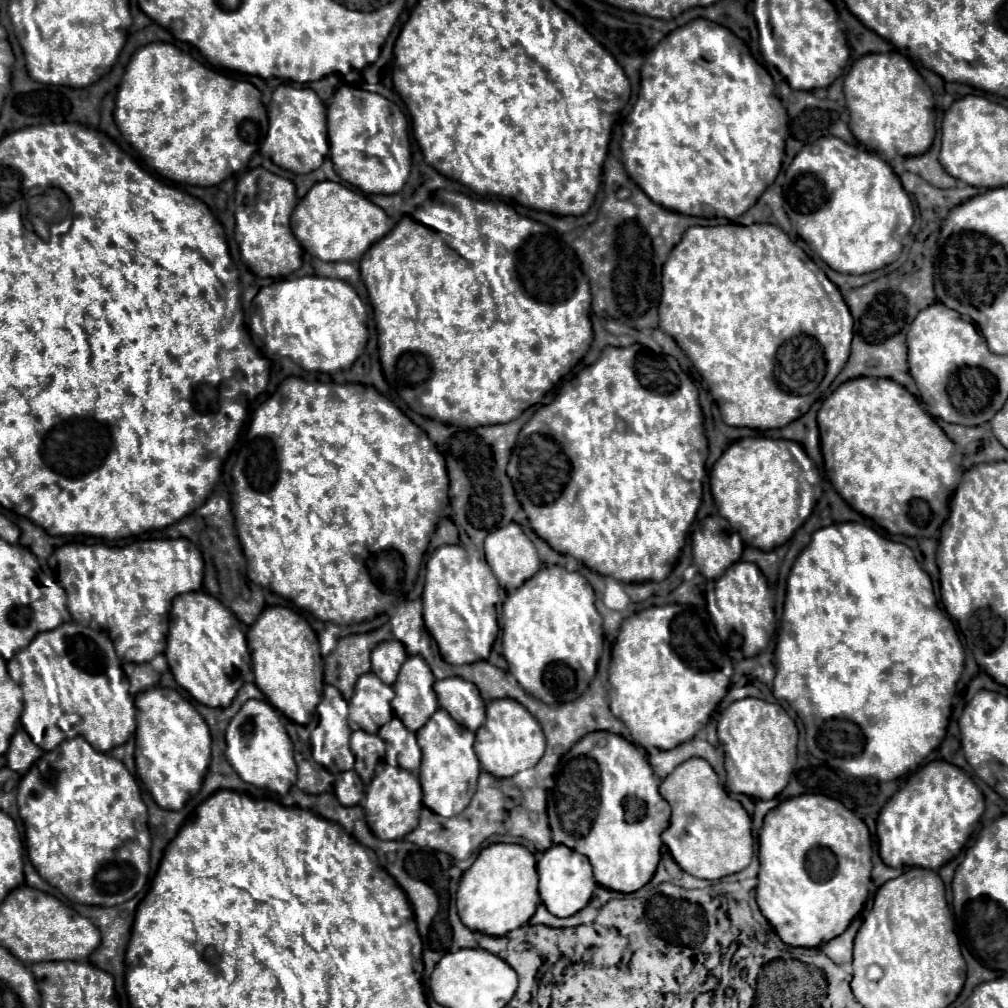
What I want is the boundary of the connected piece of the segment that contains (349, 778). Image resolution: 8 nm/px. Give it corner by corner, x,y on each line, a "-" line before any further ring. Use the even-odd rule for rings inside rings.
354,770
336,776
334,794
342,806
356,806
364,796
364,784

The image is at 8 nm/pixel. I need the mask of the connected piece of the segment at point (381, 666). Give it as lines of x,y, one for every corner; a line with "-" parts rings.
388,640
376,646
372,650
372,672
384,682
384,684
394,684
400,666
406,662
408,654
398,640

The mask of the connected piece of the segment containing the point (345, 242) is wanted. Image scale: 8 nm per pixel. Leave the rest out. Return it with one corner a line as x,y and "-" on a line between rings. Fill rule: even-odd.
330,180
314,184
292,214
292,232
302,249
324,262
360,260
370,244
384,238
390,228
392,220
380,206
372,204
360,192

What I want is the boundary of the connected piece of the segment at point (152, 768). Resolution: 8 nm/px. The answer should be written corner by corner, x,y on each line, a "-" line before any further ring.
150,688
140,694
136,694
136,774
144,782
144,786
150,790
152,798
160,808
166,810
182,810
186,800
196,794
204,782
208,764
210,764
210,730
206,720
196,712
196,708
184,700
176,690
172,688

